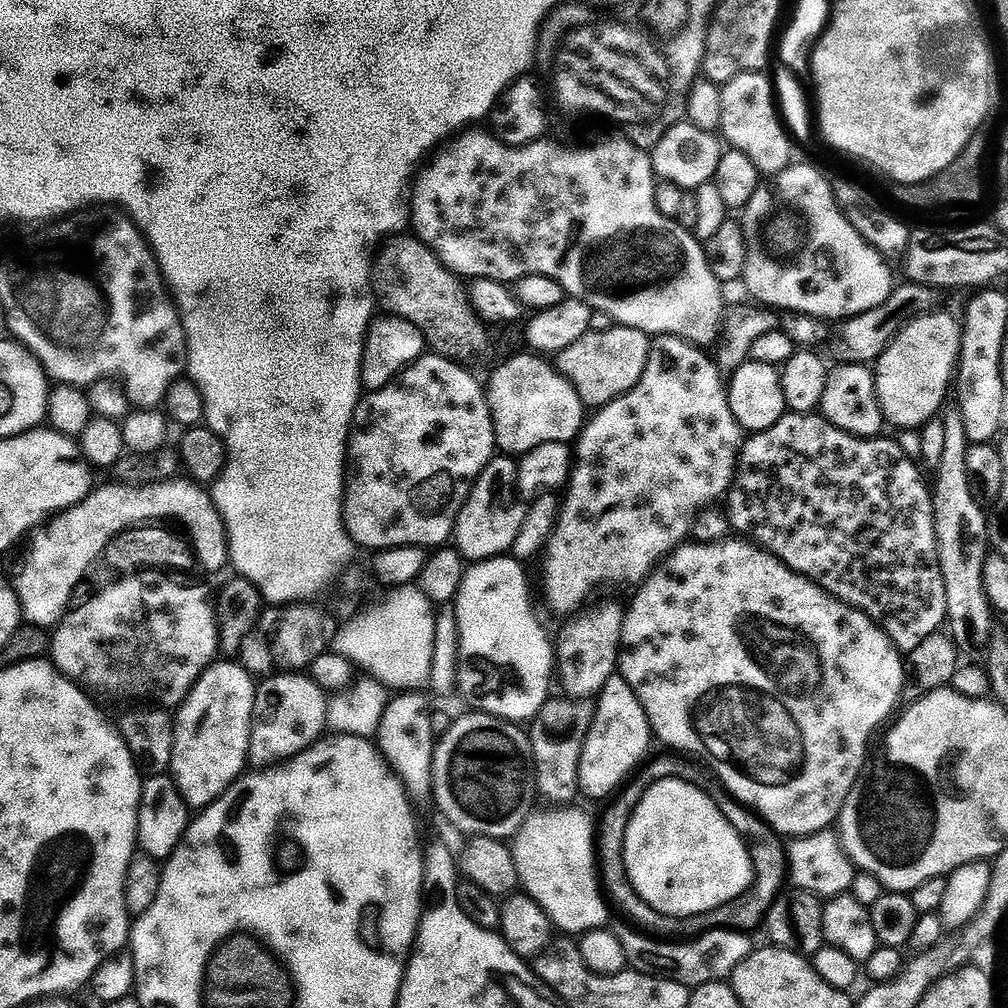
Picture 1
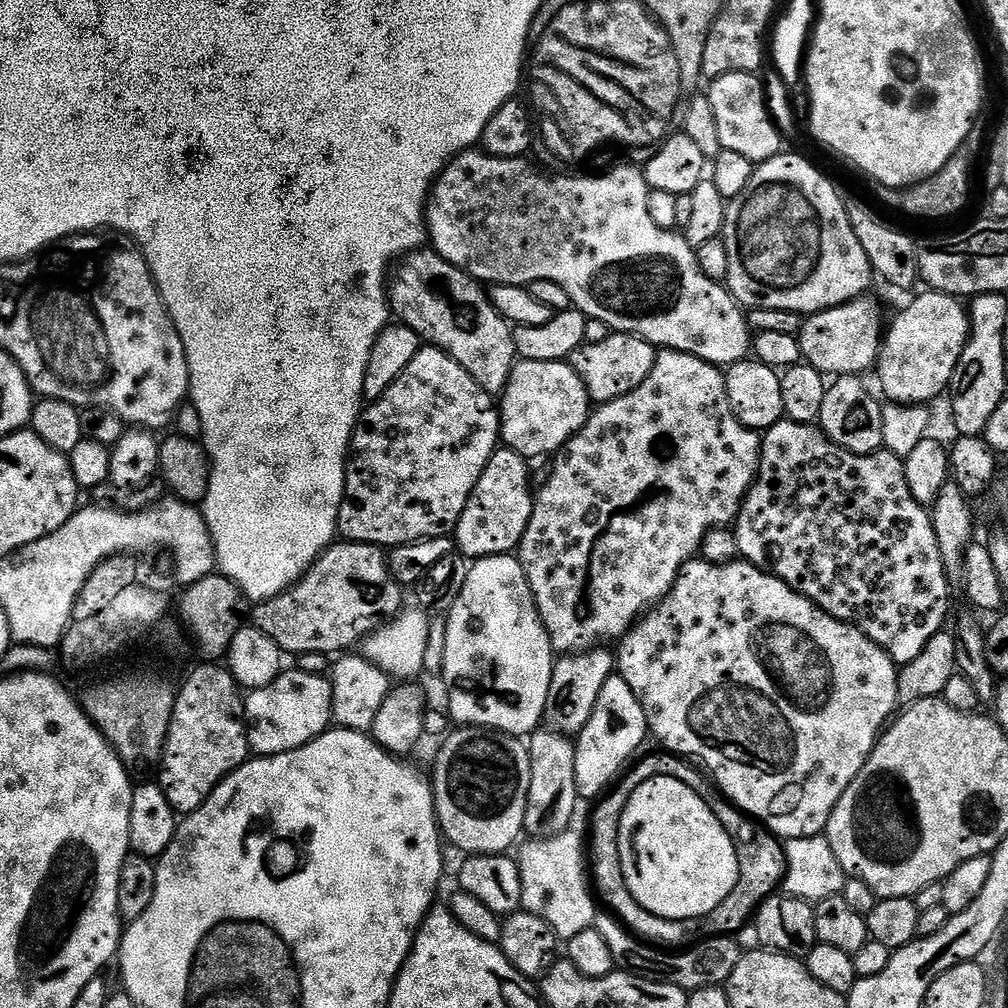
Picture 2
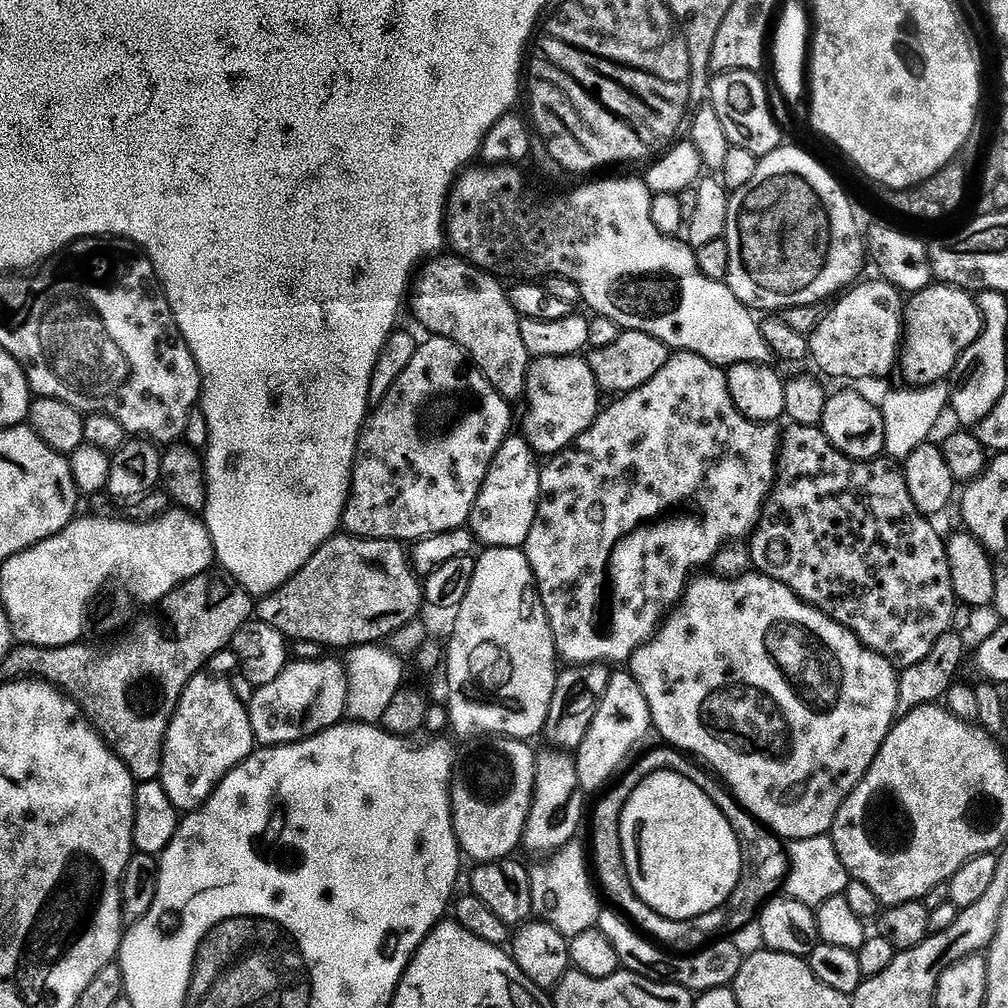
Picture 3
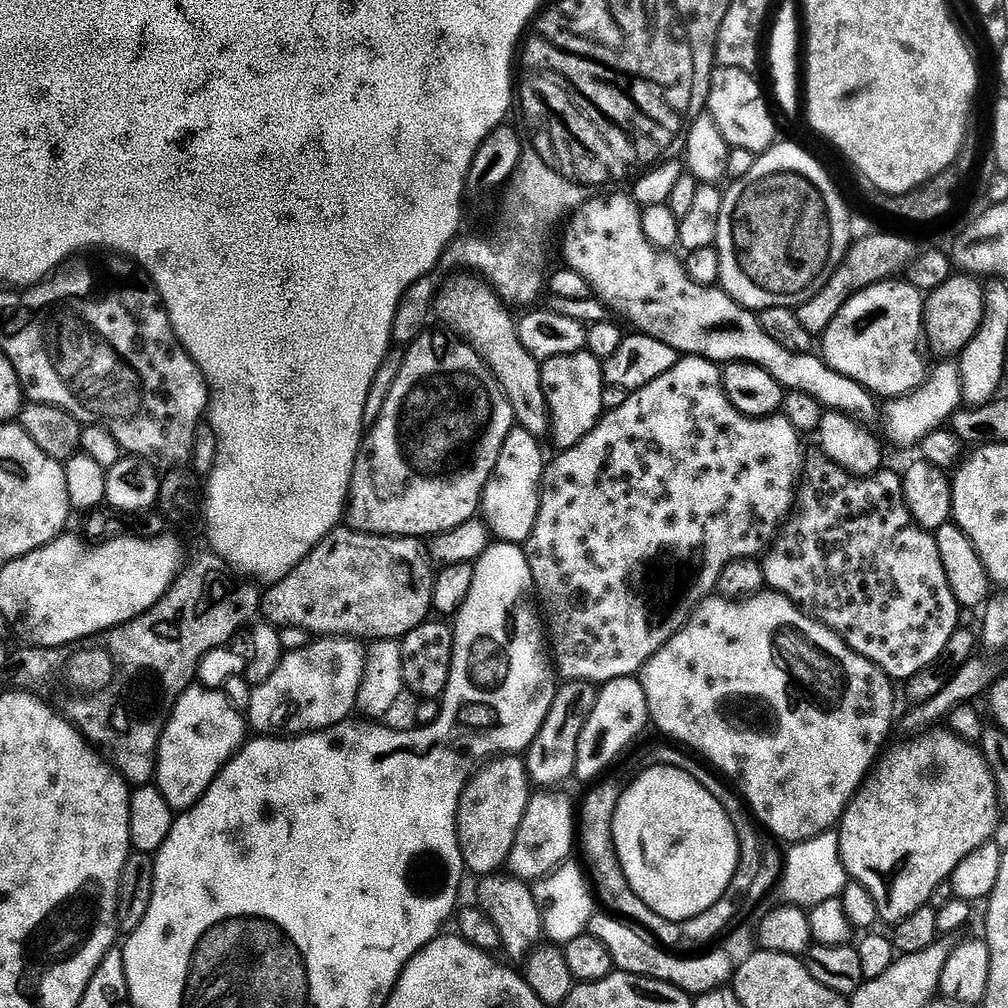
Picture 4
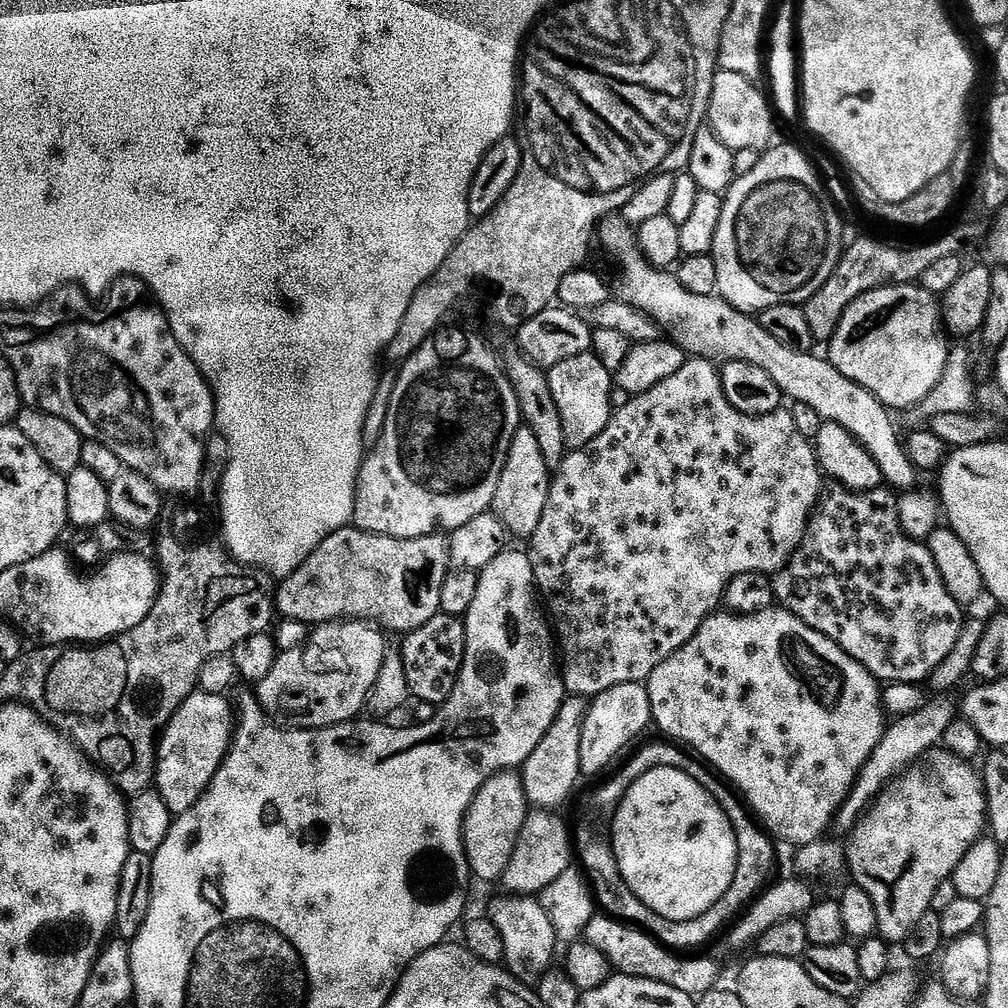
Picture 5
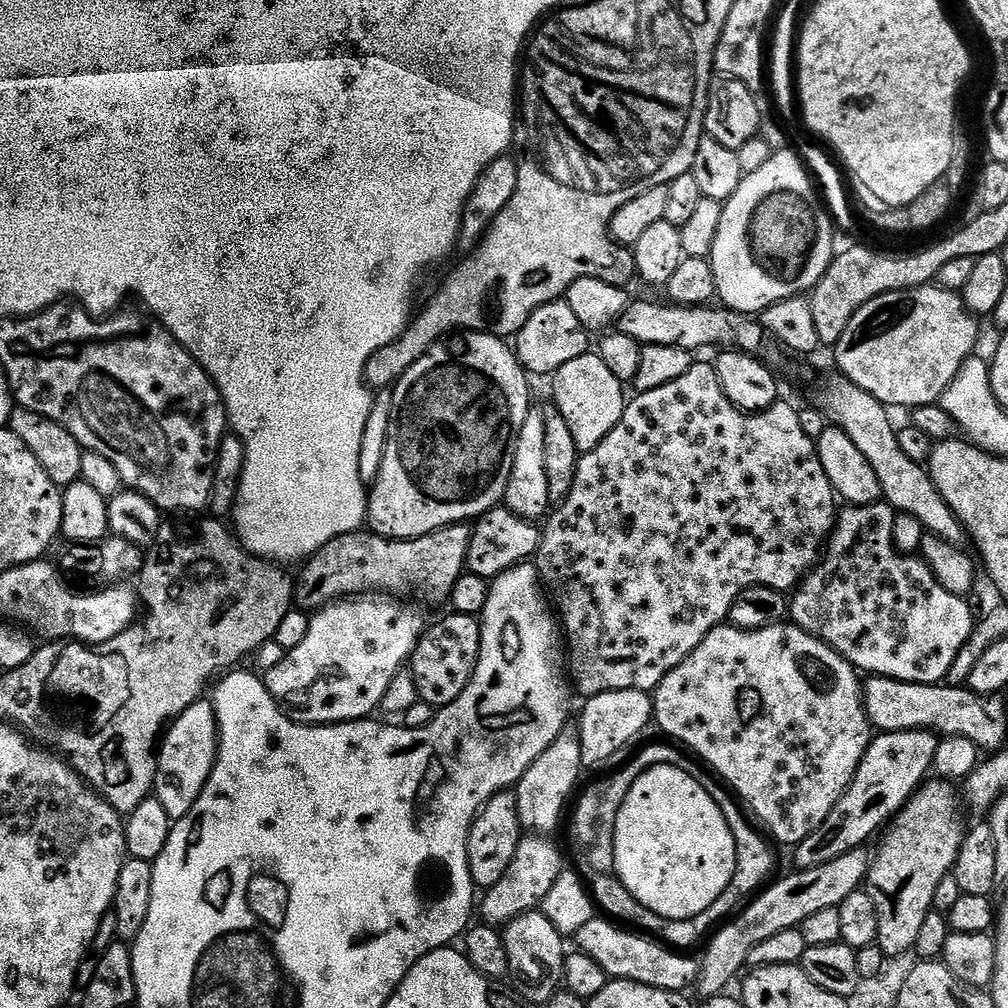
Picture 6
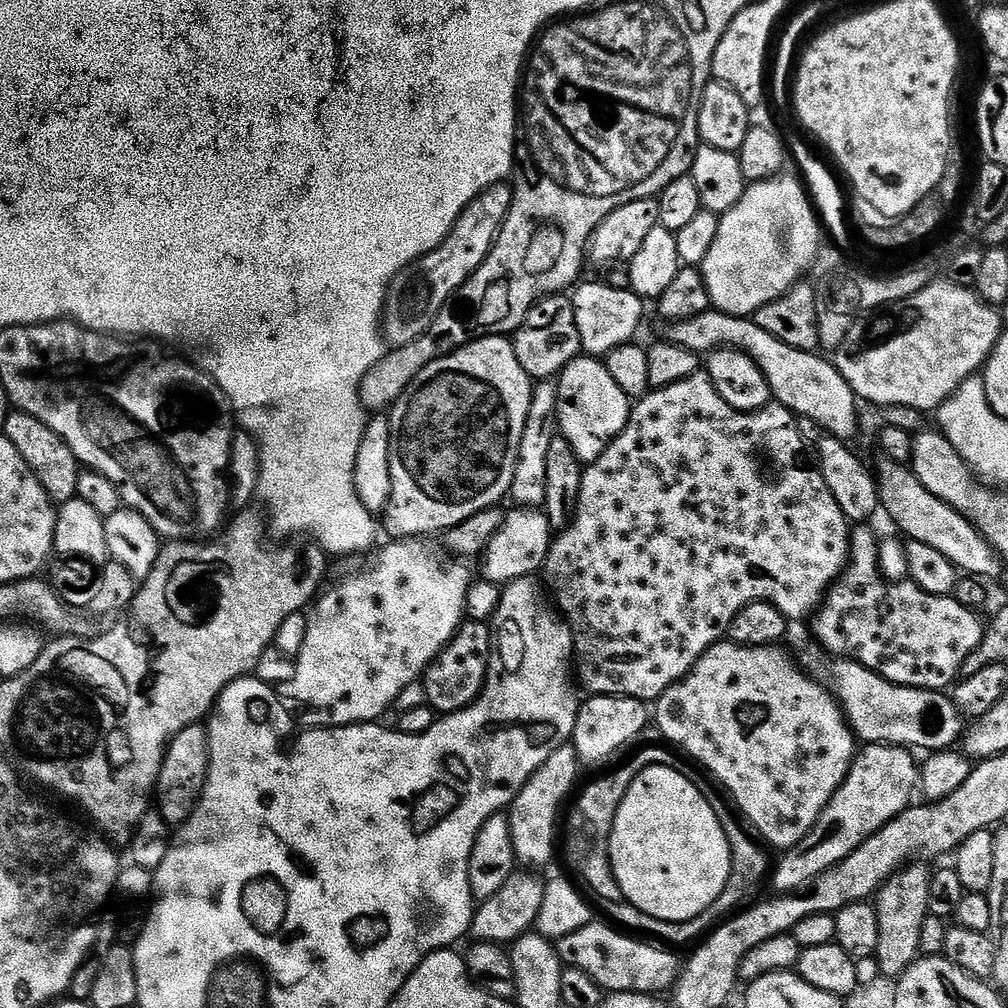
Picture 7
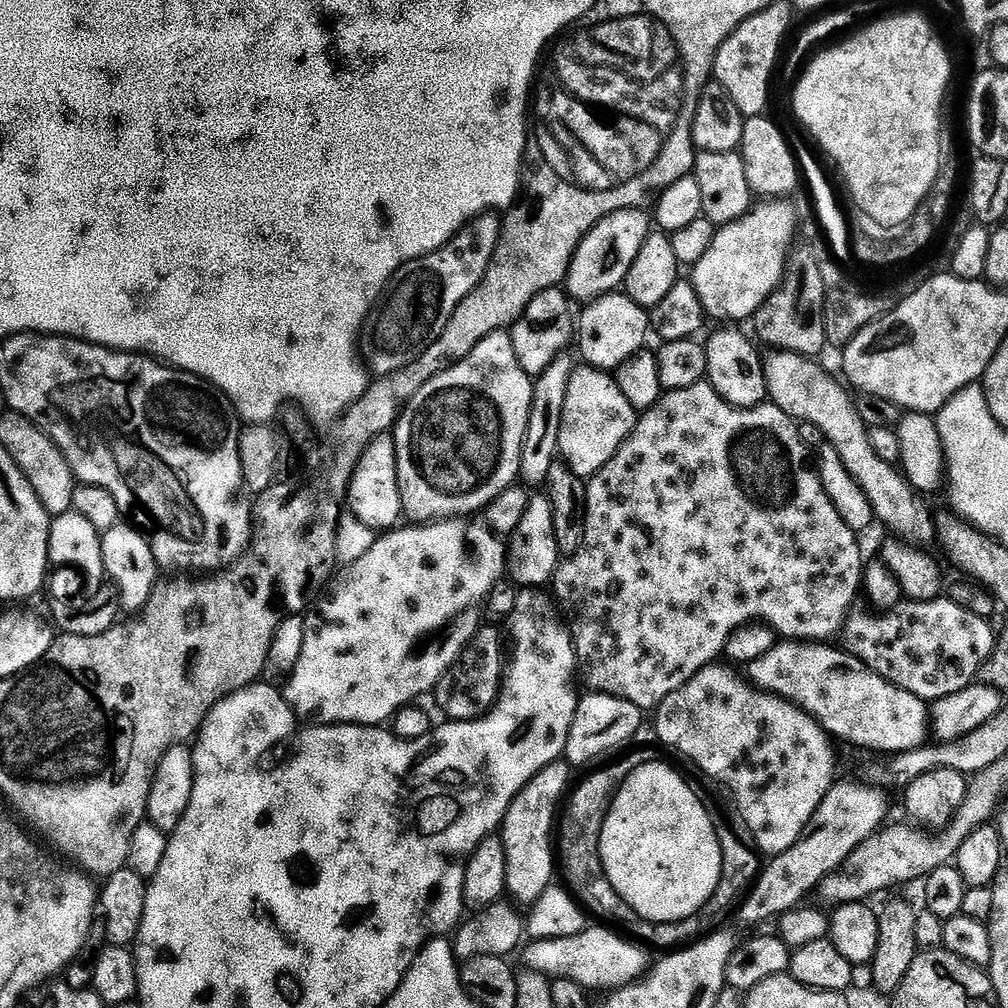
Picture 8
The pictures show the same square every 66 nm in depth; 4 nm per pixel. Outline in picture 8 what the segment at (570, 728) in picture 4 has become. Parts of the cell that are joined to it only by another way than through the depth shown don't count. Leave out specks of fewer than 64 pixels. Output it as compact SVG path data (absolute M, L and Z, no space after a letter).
M557 762L543 768L516 795L514 802L508 807L508 813L504 815L502 839L506 850L507 891L510 896L512 892L511 899L517 905L531 906L546 889L553 887L554 829L558 824L558 809L570 788L568 771L570 771L569 765L564 762Z

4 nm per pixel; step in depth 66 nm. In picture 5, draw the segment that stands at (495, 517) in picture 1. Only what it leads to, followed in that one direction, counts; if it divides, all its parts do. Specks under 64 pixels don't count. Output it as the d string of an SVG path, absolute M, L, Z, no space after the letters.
M527 426L511 433L507 449L504 453L504 465L498 478L498 486L494 490L491 511L504 524L509 533L523 538L531 538L534 530L538 530L538 522L542 522L542 510L546 510L546 498L550 483L550 469L546 466L546 458L542 458L542 450L538 446L538 438L534 438L534 430Z

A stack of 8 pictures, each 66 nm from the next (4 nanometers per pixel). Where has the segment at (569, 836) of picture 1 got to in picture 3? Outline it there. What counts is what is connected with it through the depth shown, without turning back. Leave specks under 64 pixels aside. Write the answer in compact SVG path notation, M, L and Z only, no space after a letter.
M573 842L562 846L547 858L536 862L536 865L531 865L530 875L532 911L539 919L545 920L569 938L597 927L602 900L594 887L594 876L590 871L590 860L586 855L585 845L583 848L580 842Z

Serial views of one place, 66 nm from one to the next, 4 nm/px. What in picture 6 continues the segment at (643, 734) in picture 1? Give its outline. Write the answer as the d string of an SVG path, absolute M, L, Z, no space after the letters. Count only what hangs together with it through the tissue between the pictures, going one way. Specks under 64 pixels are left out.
M618 690L597 696L587 697L584 713L580 716L578 731L582 758L585 765L600 764L620 752L644 727L654 720L654 700L647 692L636 690Z

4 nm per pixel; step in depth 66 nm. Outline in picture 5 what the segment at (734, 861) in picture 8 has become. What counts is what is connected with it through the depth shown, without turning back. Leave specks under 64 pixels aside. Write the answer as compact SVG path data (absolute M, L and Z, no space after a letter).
M733 790L732 800L740 801L736 804L736 808L724 808L724 813L726 818L730 818L732 829L736 835L736 873L734 878L730 882L726 894L722 894L722 898L718 898L718 902L714 902L714 906L710 906L710 910L698 914L698 918L668 920L668 928L672 928L672 932L676 932L676 940L668 940L663 944L669 950L703 949L700 947L710 943L724 927L727 929L765 891L766 885L769 883L769 881L767 882L768 875L771 874L772 863L776 860L776 852L772 849L773 841L770 839L769 833L754 819L753 813L739 792Z

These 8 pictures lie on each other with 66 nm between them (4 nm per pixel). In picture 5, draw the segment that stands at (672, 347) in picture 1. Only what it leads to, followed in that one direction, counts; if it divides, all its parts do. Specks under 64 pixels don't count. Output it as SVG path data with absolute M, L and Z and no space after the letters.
M685 359L678 374L625 401L621 408L619 405L613 411L602 434L595 436L586 446L571 449L551 473L542 522L538 522L538 530L534 530L526 545L528 561L536 579L536 591L558 641L564 687L573 695L589 698L595 698L614 686L644 684L648 676L654 674L654 670L662 666L670 654L690 642L702 622L721 607L724 591L738 574L775 574L785 567L790 553L803 545L808 522L822 496L822 469L816 459L813 441L798 434L791 411L777 410L765 416L742 415L737 408L730 406L730 398L726 398L722 390L720 368L711 359Z

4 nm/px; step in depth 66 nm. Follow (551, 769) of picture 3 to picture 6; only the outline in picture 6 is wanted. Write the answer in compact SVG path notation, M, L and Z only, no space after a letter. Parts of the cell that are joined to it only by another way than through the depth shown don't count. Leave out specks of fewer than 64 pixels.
M528 834L521 839L514 862L506 866L506 874L502 874L500 881L483 893L484 901L483 896L479 901L478 912L484 915L483 923L503 926L522 914L537 911L543 905L546 894L550 894L550 886L558 882L560 873L566 868L566 864L560 861L559 850L548 840L551 839L540 834Z

